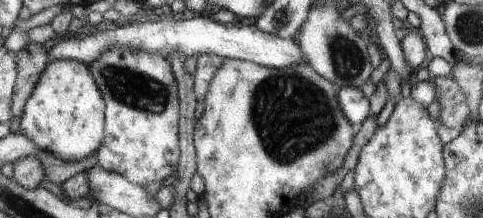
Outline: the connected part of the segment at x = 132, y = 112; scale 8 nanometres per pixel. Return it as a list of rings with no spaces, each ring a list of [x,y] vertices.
[[[114,48],[89,64],[95,84],[107,105],[104,114],[104,144],[96,152],[98,167],[109,172],[117,172],[130,183],[143,187],[153,181],[165,181],[179,168],[181,159],[179,124],[179,85],[167,58],[148,55],[147,52]]]

